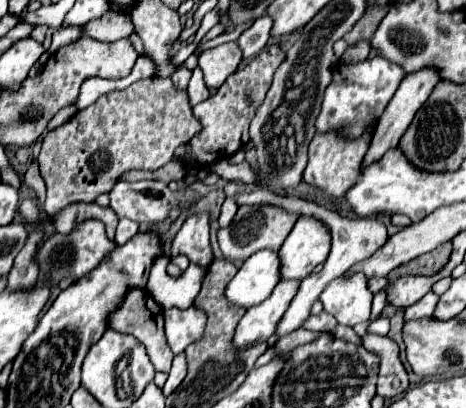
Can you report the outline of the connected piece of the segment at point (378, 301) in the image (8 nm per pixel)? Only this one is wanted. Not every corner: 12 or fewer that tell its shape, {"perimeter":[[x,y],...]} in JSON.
{"perimeter":[[385,290],[374,295],[372,316],[376,320],[382,314],[386,302]]}

